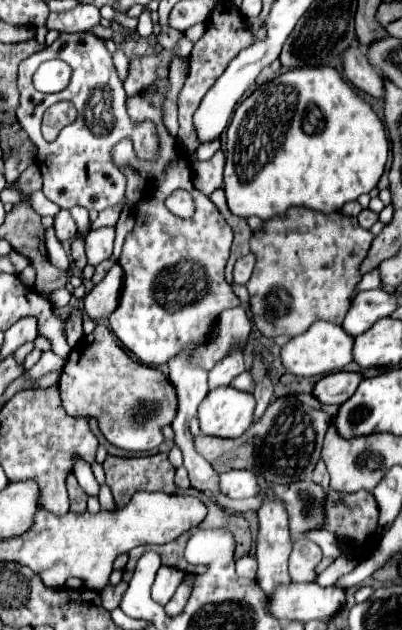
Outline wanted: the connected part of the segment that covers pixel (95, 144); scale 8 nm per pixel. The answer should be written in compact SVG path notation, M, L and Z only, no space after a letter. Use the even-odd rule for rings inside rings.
M90 31L60 33L52 45L46 45L42 51L26 57L18 67L18 91L20 103L16 107L16 117L22 129L28 133L30 141L38 149L36 163L44 179L42 191L50 201L54 201L62 209L82 205L86 209L104 211L126 201L126 177L118 167L112 165L110 159L110 149L120 139L131 139L137 156L144 161L154 161L158 157L160 141L154 121L134 123L128 117L126 91L116 73L112 55L106 49L104 41ZM48 57L62 57L62 61L66 61L72 67L72 81L68 89L54 95L40 93L32 85L34 71ZM58 101L72 101L78 111L78 119L72 125L64 127L60 135L52 143L48 143L42 139L40 121L42 113Z

